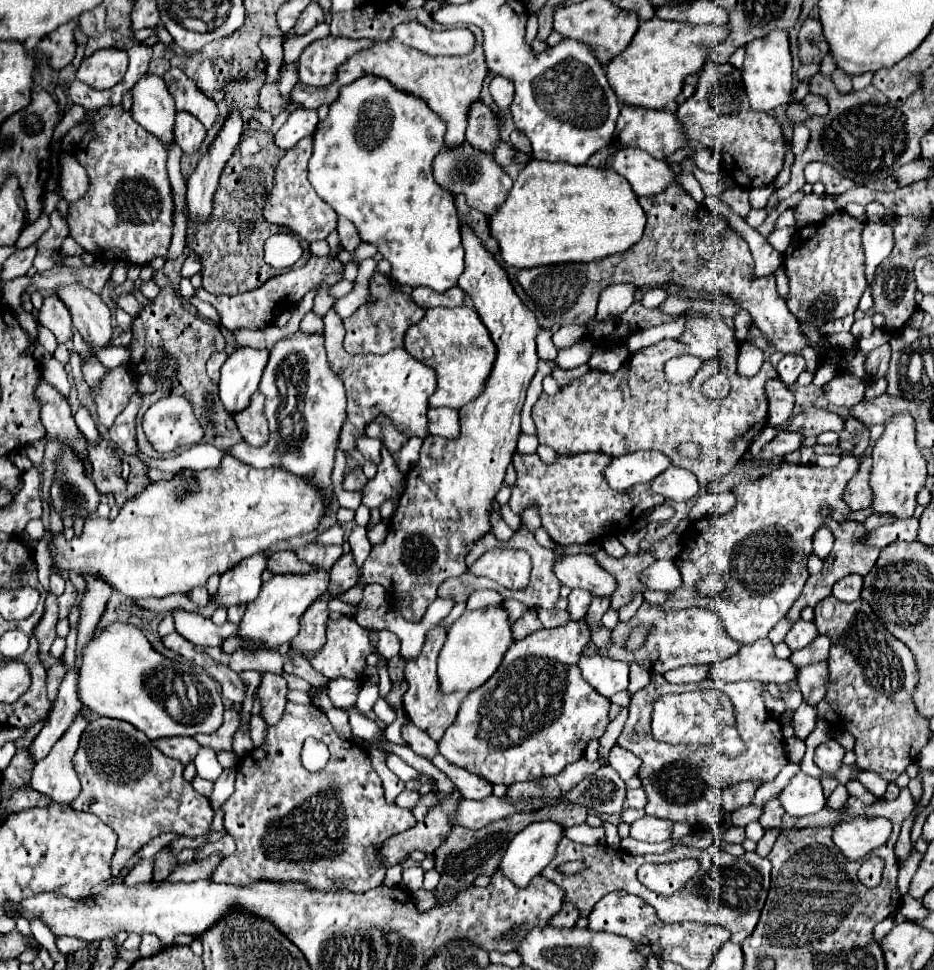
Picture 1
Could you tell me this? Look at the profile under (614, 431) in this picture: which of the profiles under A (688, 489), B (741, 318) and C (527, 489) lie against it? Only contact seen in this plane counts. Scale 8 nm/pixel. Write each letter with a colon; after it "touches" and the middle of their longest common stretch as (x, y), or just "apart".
A: touches (689, 471)
B: touches (735, 332)
C: touches (586, 452)

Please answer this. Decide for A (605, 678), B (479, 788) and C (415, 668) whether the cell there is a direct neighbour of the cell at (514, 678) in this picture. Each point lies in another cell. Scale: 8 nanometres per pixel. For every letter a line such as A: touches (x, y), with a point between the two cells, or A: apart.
A: touches (587, 681)
B: touches (465, 769)
C: touches (455, 717)

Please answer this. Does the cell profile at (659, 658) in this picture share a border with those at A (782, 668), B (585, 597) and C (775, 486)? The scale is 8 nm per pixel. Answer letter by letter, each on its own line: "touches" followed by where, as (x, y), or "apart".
A: touches (727, 657)
B: apart
C: touches (709, 609)

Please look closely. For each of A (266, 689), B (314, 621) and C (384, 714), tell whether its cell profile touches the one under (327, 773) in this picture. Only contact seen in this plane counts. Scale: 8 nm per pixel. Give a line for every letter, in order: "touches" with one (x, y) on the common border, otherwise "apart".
A: touches (280, 719)
B: apart
C: apart

